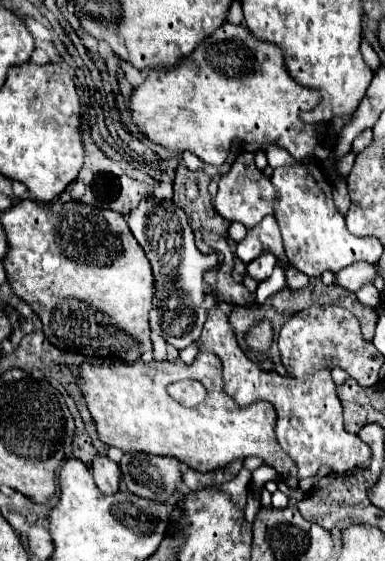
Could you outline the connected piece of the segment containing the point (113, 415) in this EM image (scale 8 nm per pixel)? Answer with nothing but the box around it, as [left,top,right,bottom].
[80,353,298,477]

